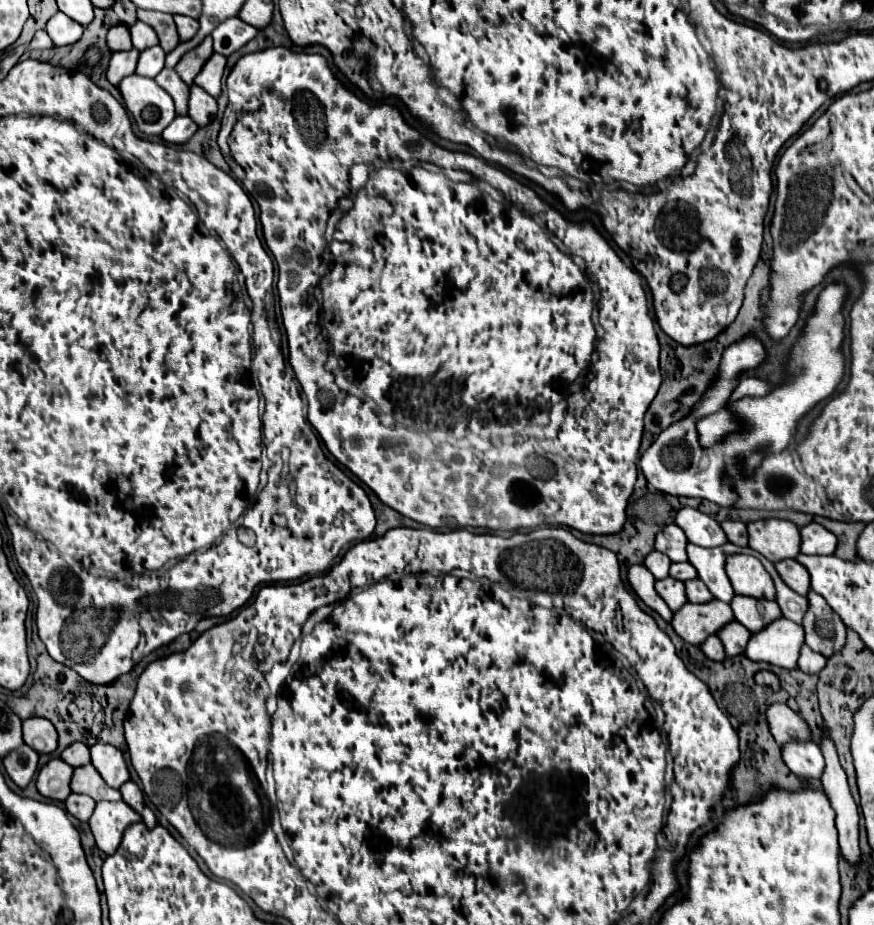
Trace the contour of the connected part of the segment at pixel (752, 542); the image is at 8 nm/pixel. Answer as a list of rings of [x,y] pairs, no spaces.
[[[761,519],[747,525],[749,547],[777,563],[801,553],[801,531],[795,523],[785,519]]]

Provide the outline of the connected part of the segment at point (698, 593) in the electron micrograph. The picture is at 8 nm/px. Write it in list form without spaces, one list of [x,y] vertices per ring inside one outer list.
[[[691,579],[685,583],[687,587],[687,599],[689,603],[707,603],[707,601],[713,601],[713,595],[711,591],[707,589],[707,585],[699,579]]]

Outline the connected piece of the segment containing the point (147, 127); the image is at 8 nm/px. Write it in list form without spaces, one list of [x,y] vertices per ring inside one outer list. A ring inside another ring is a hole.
[[[129,75],[119,83],[125,107],[137,121],[139,131],[145,135],[161,135],[161,131],[175,119],[173,99],[153,79]]]

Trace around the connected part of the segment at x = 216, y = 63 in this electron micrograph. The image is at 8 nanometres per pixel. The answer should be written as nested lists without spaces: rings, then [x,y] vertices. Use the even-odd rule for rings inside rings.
[[[213,53],[211,59],[201,69],[201,73],[195,77],[195,85],[199,85],[201,89],[205,89],[209,95],[217,99],[221,95],[221,79],[223,79],[225,65],[227,65],[227,57]]]

